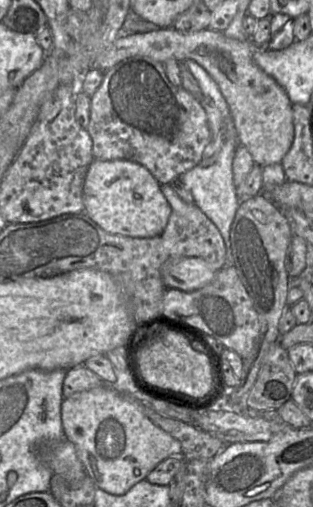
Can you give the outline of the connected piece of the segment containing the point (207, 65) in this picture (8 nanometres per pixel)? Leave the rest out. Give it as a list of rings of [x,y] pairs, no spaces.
[[[173,27],[147,33],[119,37],[95,60],[95,65],[107,71],[117,63],[134,56],[146,56],[159,62],[176,59],[198,62],[218,84],[233,117],[239,143],[244,145],[256,165],[261,167],[281,163],[294,140],[293,103],[281,85],[253,59],[254,43],[229,38],[212,29],[183,33]]]

